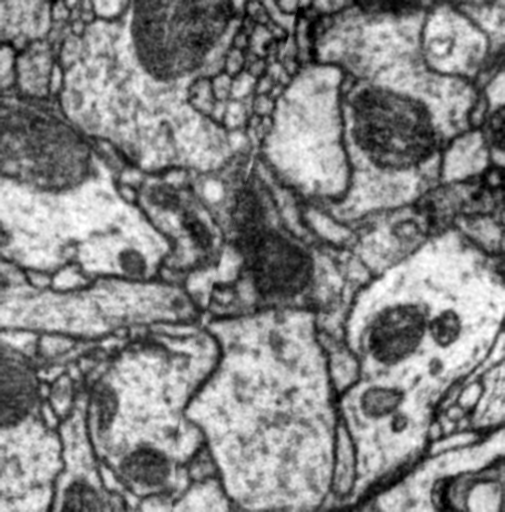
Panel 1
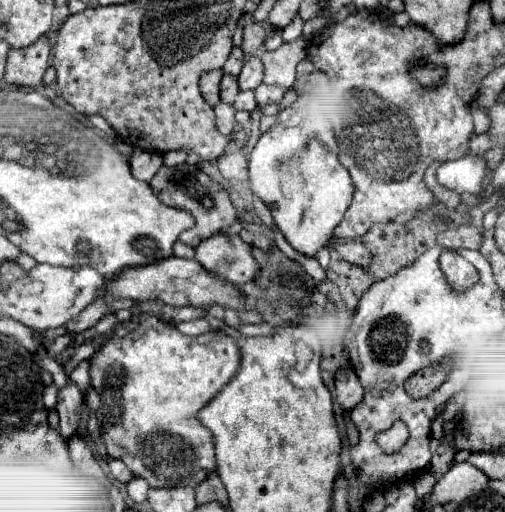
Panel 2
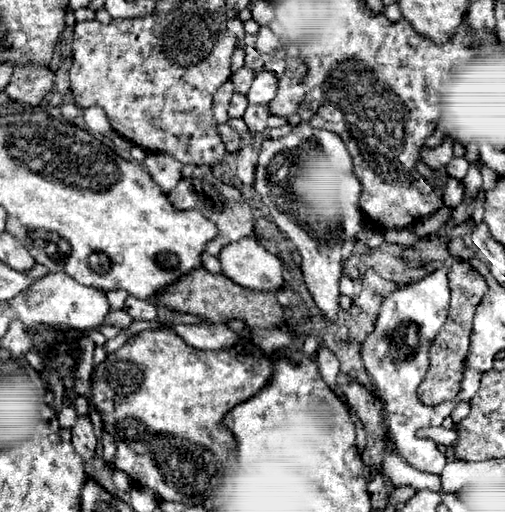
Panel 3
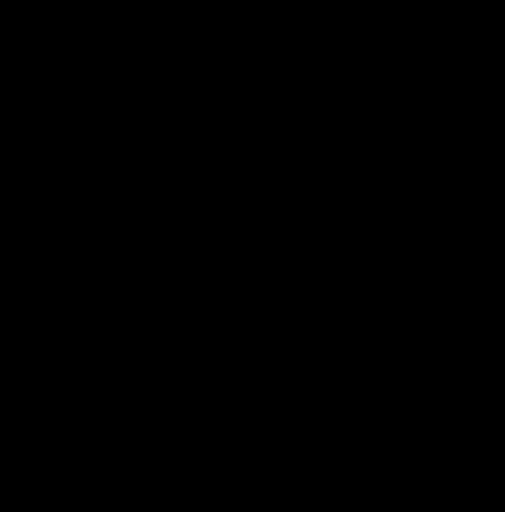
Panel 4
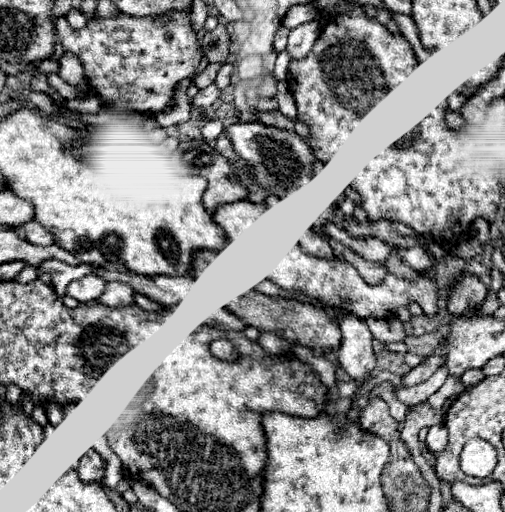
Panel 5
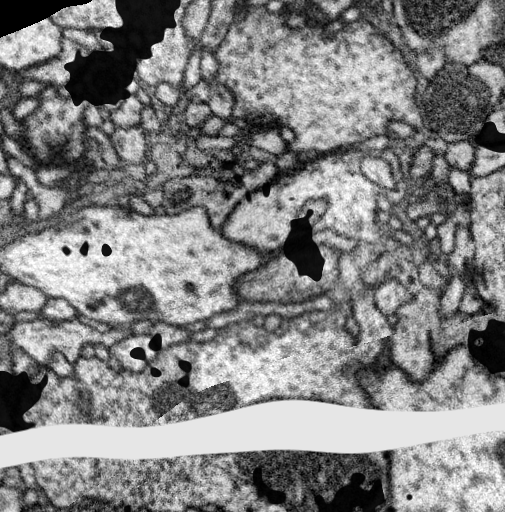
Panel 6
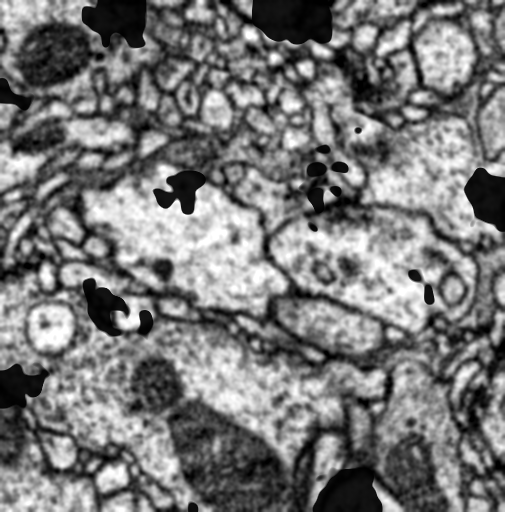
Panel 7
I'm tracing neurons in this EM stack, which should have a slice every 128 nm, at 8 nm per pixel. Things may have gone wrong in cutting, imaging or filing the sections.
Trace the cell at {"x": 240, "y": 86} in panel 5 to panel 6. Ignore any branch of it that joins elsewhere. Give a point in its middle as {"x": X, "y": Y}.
{"x": 201, "y": 92}

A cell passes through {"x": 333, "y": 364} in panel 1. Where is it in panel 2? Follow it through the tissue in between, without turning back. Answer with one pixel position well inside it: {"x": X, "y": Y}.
{"x": 349, "y": 392}

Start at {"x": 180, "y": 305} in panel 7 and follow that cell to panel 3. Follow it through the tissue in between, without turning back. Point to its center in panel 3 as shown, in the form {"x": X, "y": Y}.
{"x": 121, "y": 319}

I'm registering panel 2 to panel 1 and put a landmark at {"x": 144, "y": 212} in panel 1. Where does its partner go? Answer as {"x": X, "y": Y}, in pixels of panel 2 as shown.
{"x": 149, "y": 193}

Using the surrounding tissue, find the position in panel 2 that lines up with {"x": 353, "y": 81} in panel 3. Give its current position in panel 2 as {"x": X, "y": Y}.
{"x": 363, "y": 92}

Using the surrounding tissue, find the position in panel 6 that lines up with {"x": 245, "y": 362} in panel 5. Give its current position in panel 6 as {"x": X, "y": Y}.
{"x": 261, "y": 344}

